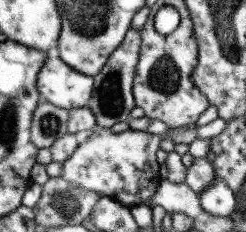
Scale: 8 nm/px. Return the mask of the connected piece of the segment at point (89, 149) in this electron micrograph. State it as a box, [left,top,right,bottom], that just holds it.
[61,128,172,208]

